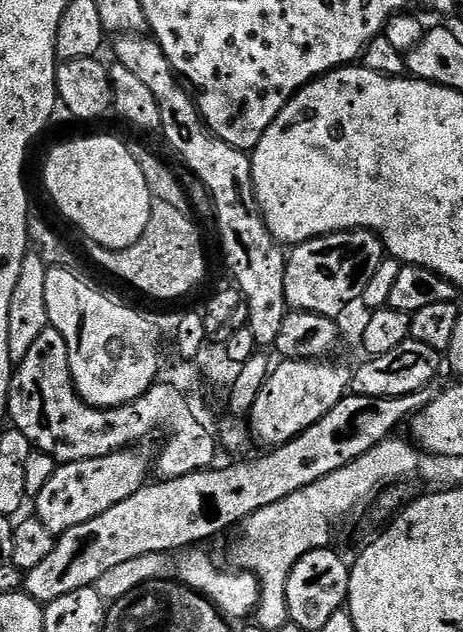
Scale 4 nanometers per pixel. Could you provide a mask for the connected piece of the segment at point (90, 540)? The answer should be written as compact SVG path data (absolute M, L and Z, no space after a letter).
M432 386L418 390L414 394L390 398L349 394L341 398L338 406L334 406L334 410L326 414L326 418L314 422L314 426L310 426L290 442L273 447L267 451L270 453L258 460L248 460L245 464L232 464L229 468L213 466L204 469L203 472L186 474L182 478L173 480L160 478L157 479L157 484L149 482L134 494L130 494L126 502L118 502L118 506L110 506L106 514L98 518L90 518L90 522L82 522L82 526L74 526L70 530L59 533L56 536L54 550L50 550L50 555L39 566L34 566L34 570L26 573L23 591L32 599L40 601L41 605L47 606L50 602L62 598L62 594L70 594L74 590L95 586L98 578L106 574L106 570L119 566L121 562L130 562L130 558L142 558L150 554L169 554L168 552L176 551L179 553L181 550L203 545L205 543L203 540L212 540L219 532L232 527L235 529L243 524L248 517L262 510L262 506L274 506L274 502L282 502L282 498L290 498L290 494L362 458L362 454L374 450L374 446L389 439L395 433L392 431L403 420L405 423L417 416L437 394L437 389Z

